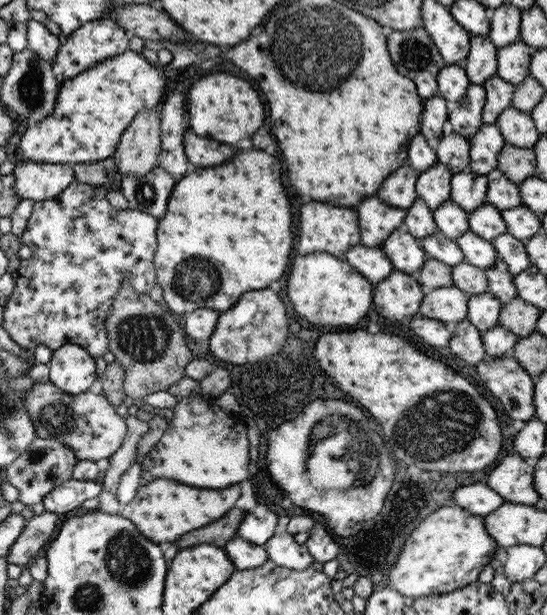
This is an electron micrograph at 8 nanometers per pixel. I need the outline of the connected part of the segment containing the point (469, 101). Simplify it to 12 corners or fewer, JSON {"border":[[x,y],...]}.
{"border":[[470,83],[447,129],[470,139],[483,125],[485,91]]}

